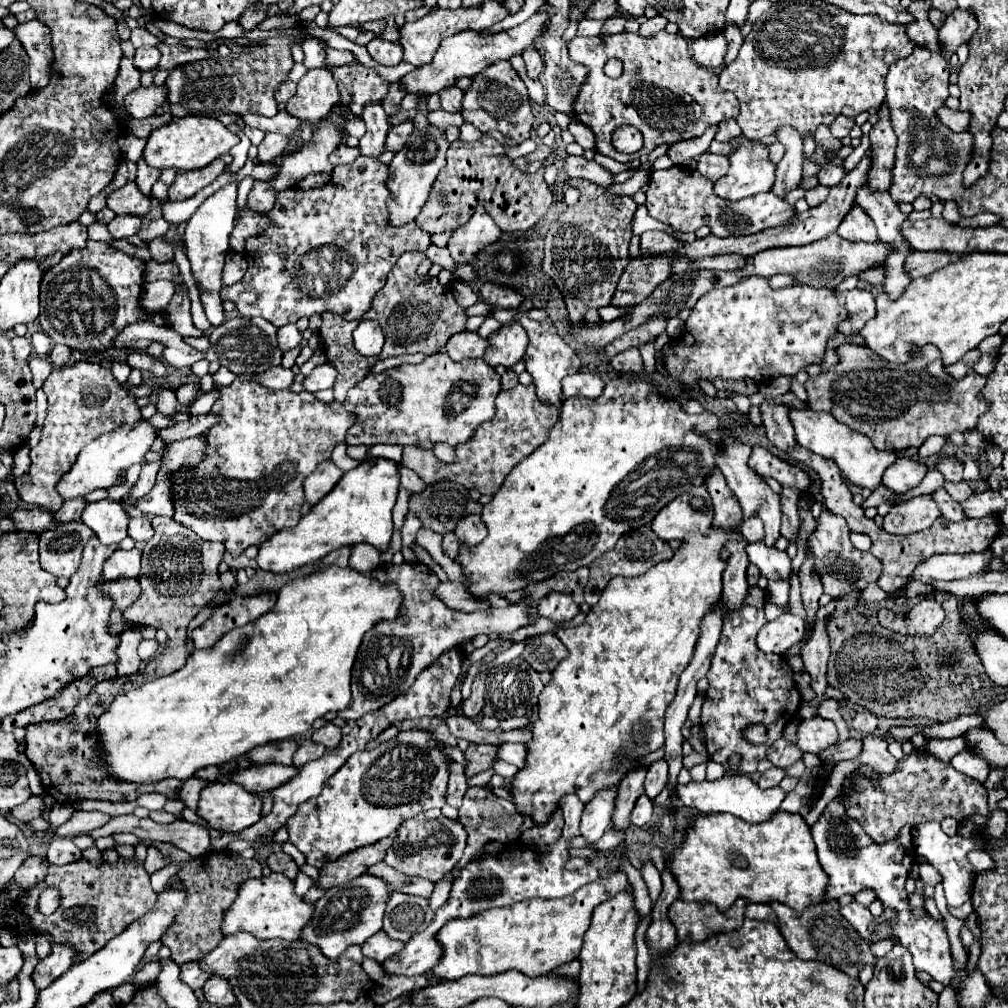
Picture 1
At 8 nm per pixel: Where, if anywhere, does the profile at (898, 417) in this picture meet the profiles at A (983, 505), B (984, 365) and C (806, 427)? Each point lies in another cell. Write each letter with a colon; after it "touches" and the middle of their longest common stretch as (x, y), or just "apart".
A: apart
B: touches (979, 372)
C: touches (853, 429)

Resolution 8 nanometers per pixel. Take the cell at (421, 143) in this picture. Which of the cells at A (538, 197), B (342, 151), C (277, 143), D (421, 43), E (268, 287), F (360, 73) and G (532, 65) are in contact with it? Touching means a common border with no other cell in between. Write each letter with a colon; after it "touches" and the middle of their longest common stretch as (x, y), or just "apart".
A: touches (434, 182)
B: apart
C: apart
D: apart
E: touches (386, 204)
F: apart
G: apart

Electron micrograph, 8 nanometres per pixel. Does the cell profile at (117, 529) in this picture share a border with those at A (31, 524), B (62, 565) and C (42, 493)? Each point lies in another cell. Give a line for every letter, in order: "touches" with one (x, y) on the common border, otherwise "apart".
A: apart
B: touches (87, 526)
C: apart

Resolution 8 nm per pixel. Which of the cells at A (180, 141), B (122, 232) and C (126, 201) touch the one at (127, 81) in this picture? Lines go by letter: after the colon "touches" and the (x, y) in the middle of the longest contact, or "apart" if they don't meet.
A: apart
B: apart
C: apart

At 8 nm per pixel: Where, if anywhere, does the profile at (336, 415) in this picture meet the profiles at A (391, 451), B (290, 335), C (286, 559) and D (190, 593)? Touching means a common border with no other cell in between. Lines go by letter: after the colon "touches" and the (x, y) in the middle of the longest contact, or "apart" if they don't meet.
A: apart
B: apart
C: touches (279, 530)
D: touches (198, 535)

